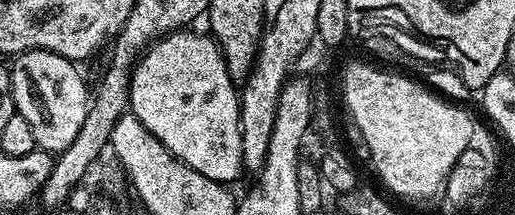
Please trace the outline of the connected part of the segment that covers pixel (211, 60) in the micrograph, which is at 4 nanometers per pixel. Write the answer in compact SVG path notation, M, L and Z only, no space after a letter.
M177 31L169 33L167 37L162 37L158 41L152 42L144 51L143 57L136 62L136 66L132 68L132 78L130 79L130 91L128 92L128 104L130 111L142 123L142 127L146 127L146 131L150 131L150 135L154 135L154 139L158 139L162 143L162 147L166 147L176 158L184 165L188 165L194 171L198 171L202 175L206 175L210 179L221 183L232 183L239 173L245 172L244 160L242 159L242 139L240 138L240 98L238 96L237 82L233 81L232 76L228 73L228 68L224 62L222 51L216 45L215 40L211 36L203 37L200 33L188 33L192 31Z

